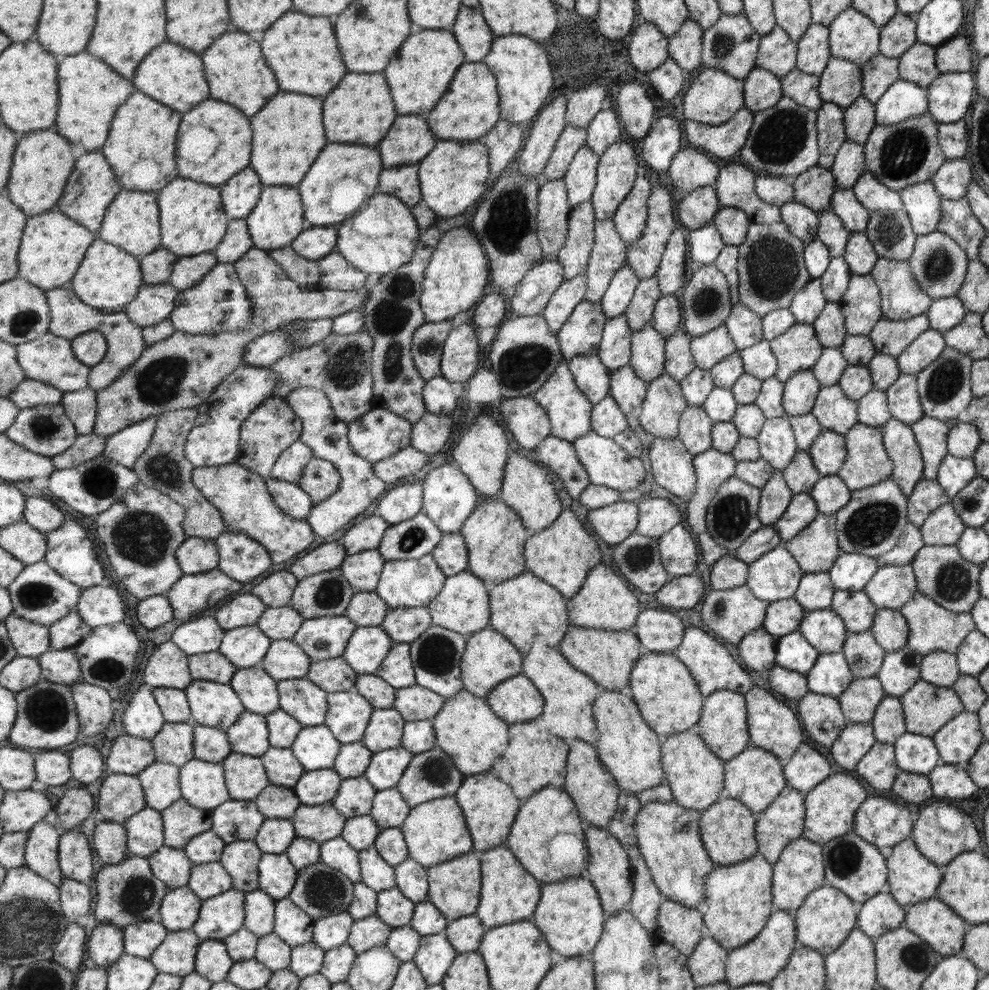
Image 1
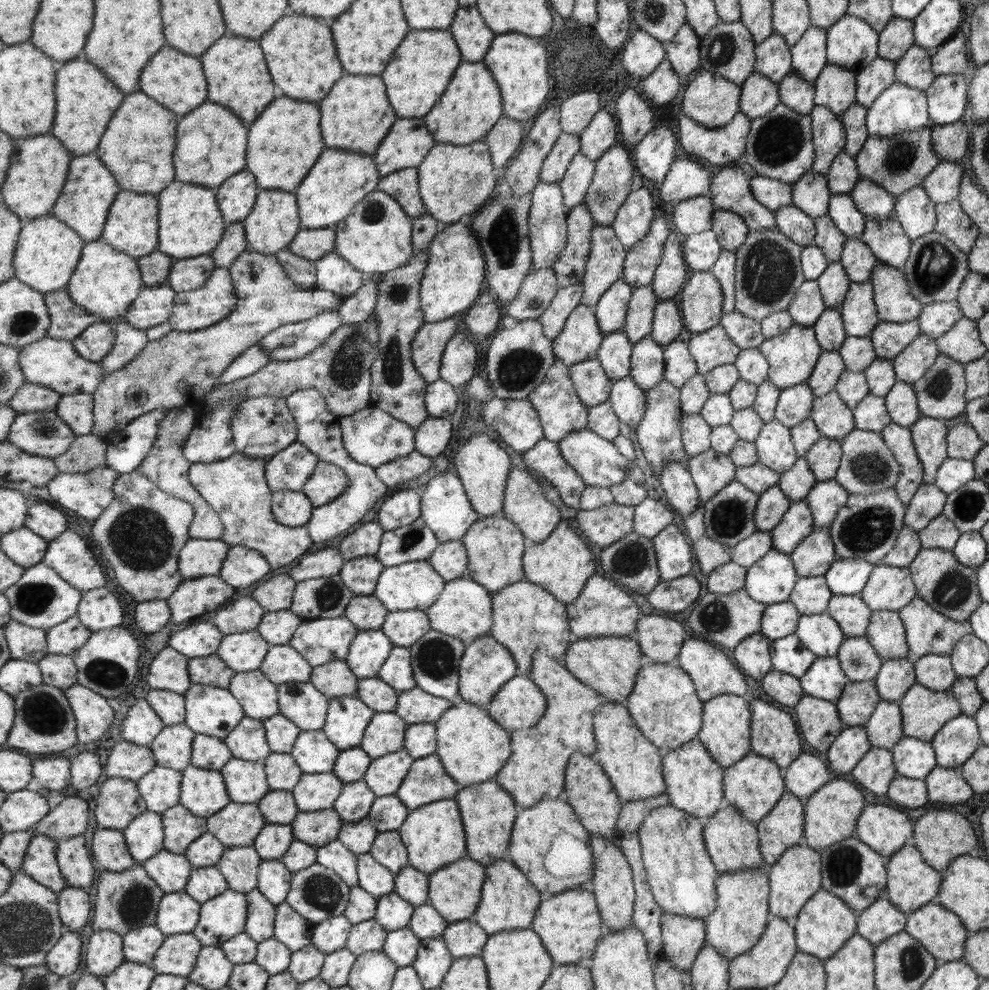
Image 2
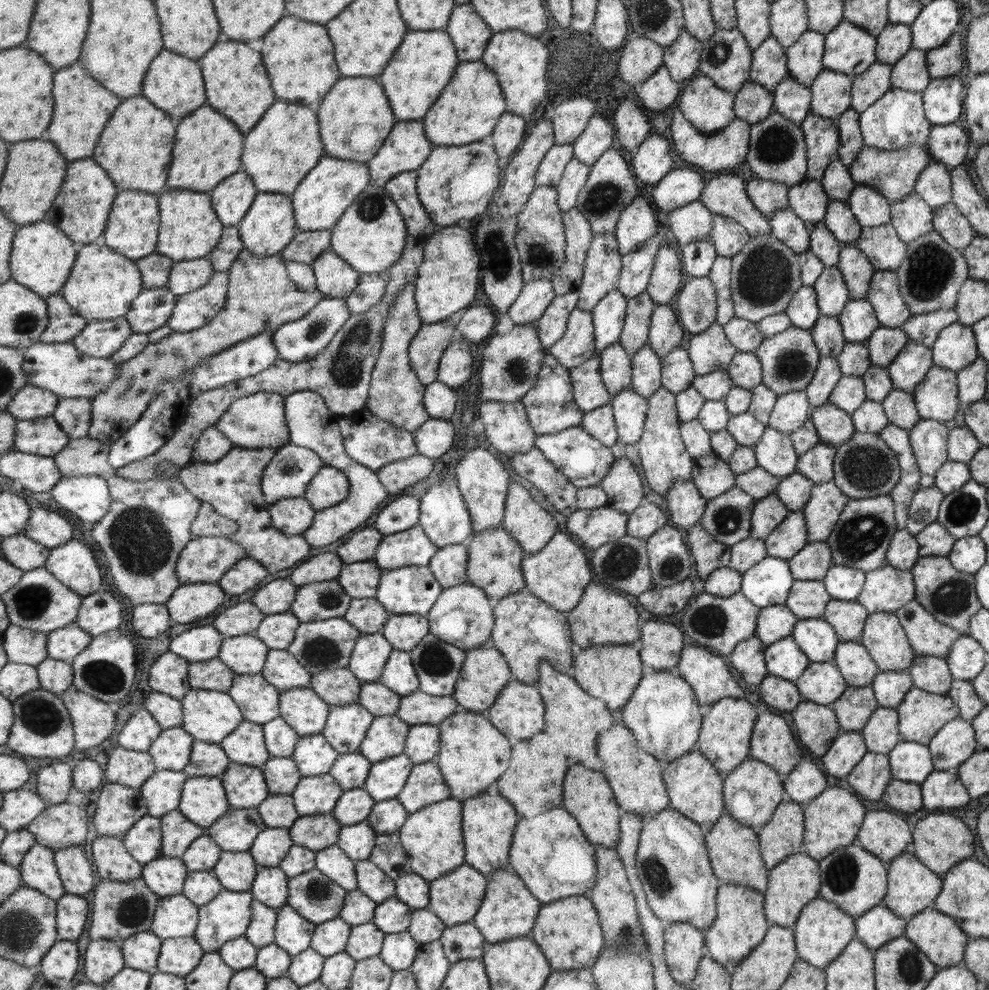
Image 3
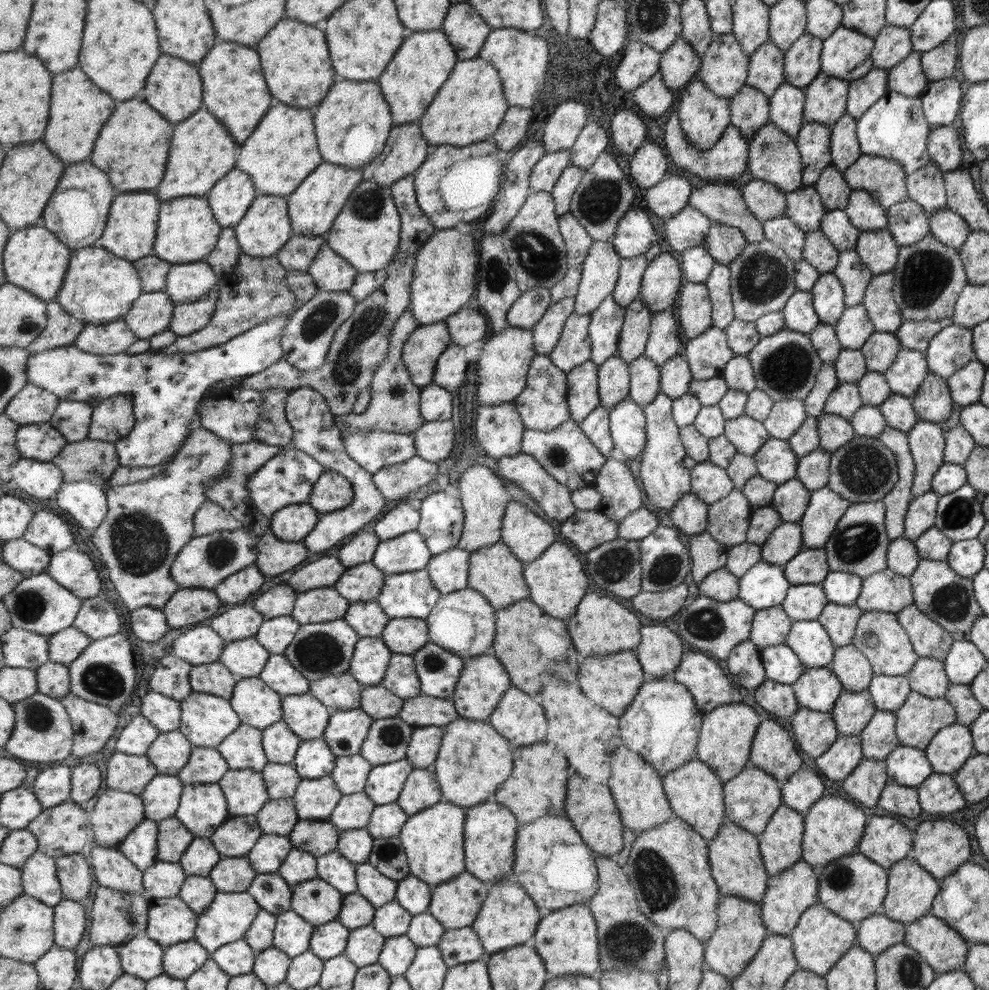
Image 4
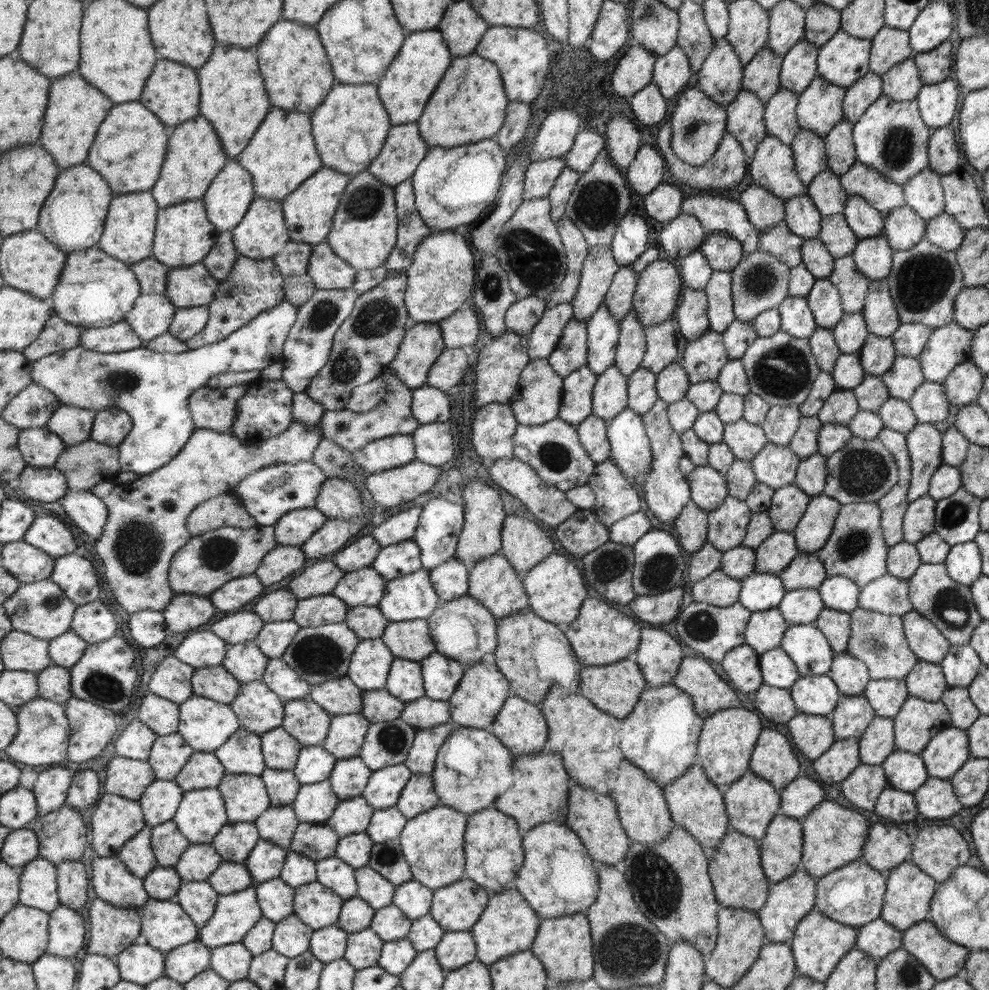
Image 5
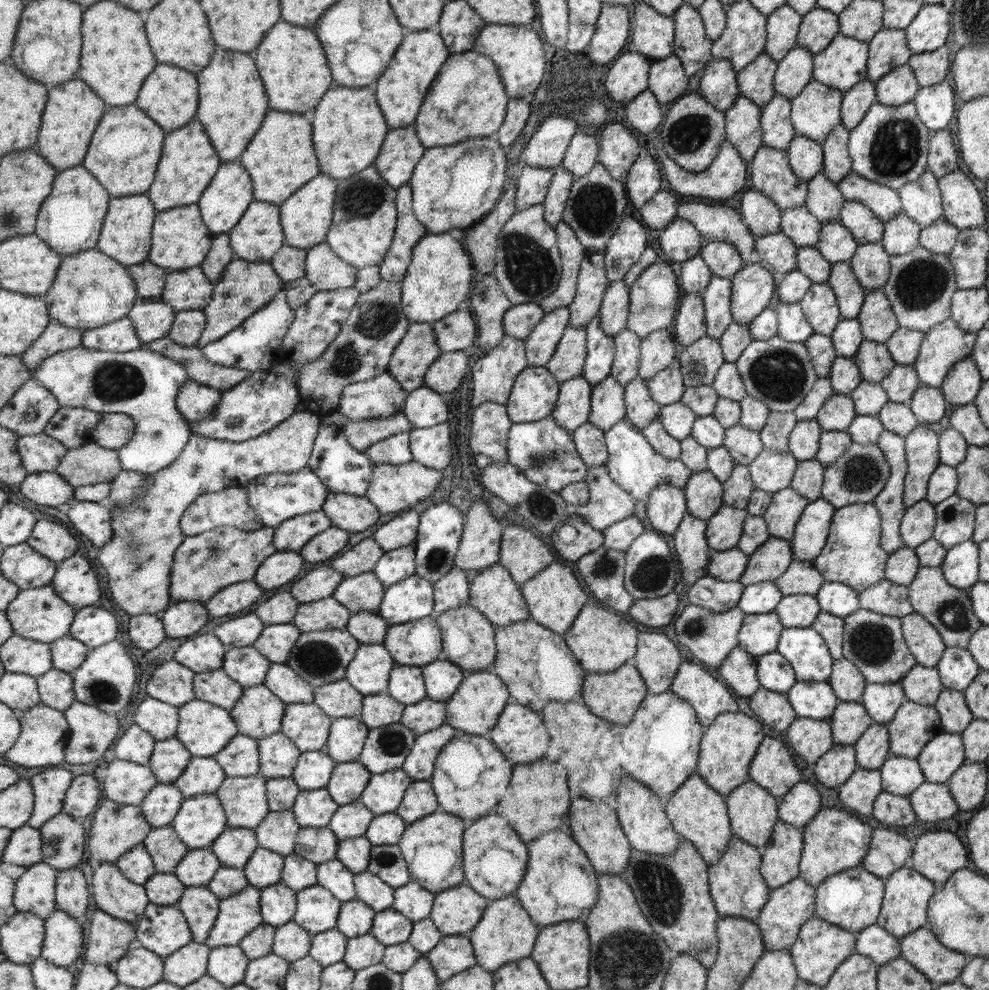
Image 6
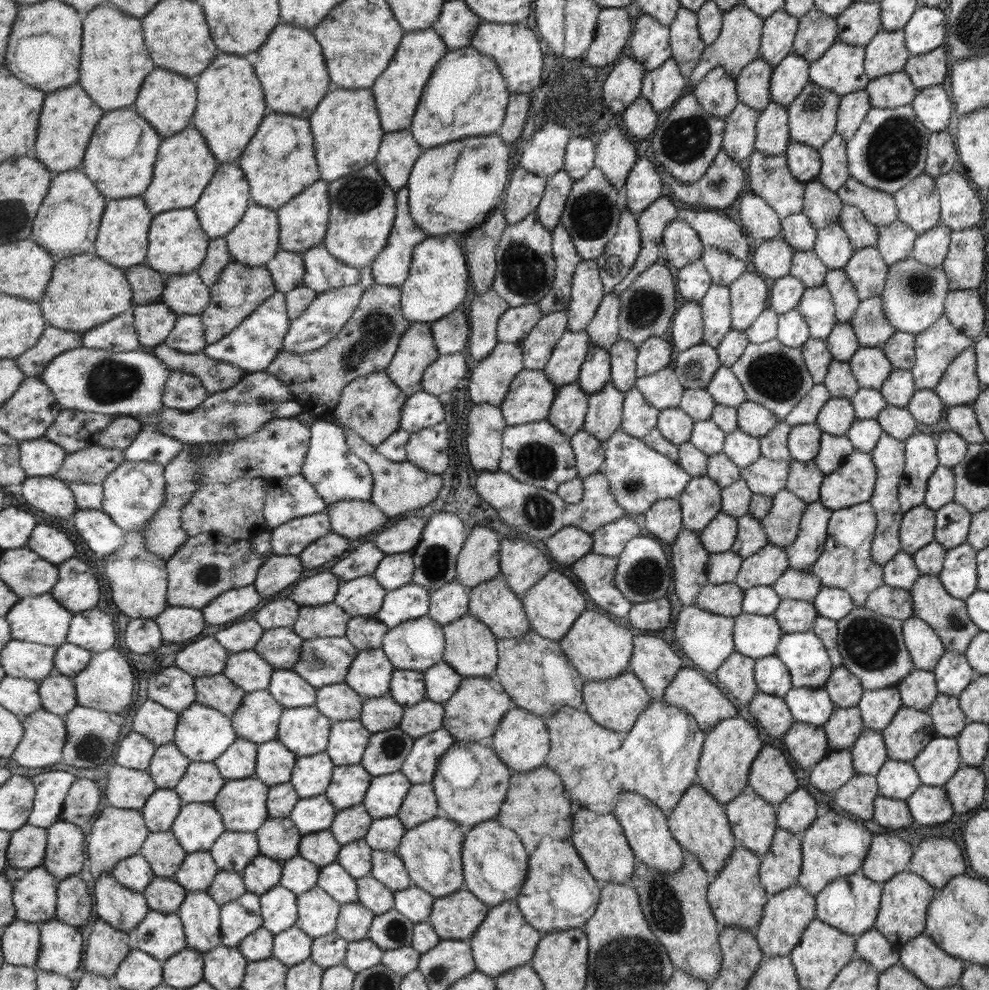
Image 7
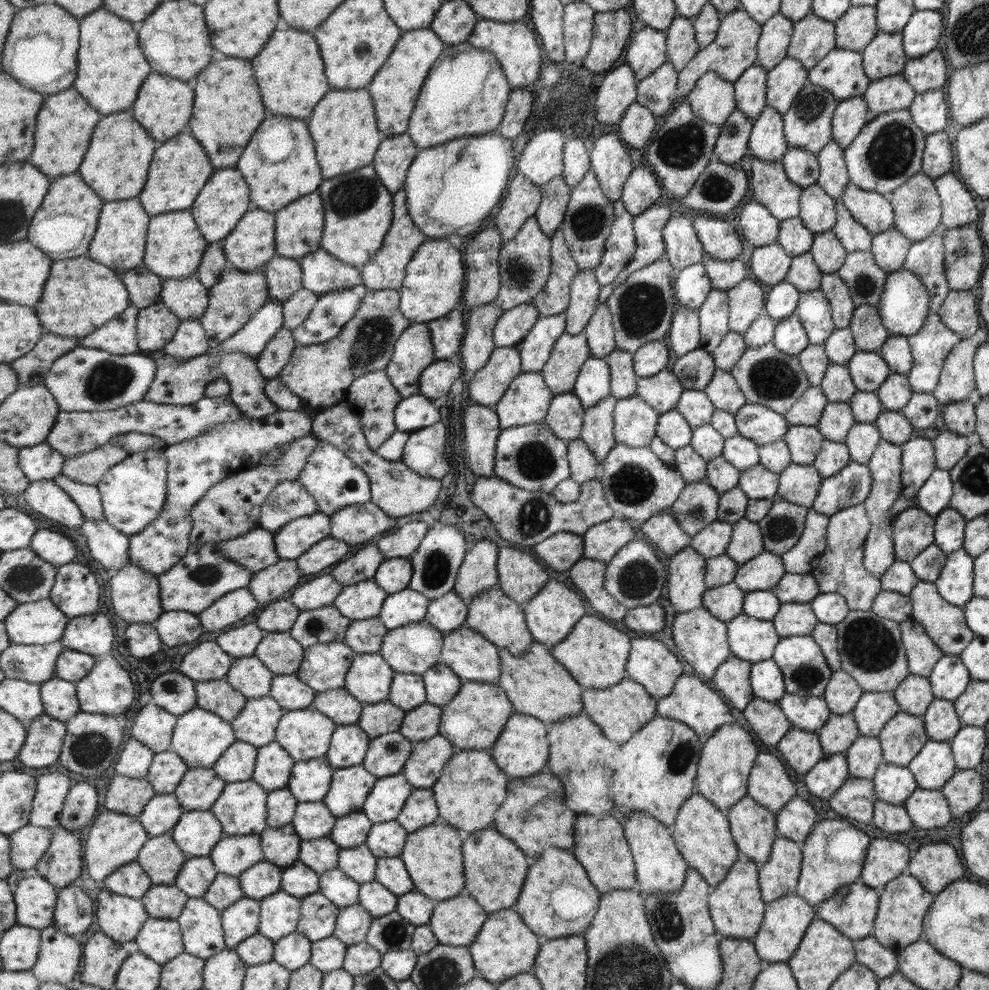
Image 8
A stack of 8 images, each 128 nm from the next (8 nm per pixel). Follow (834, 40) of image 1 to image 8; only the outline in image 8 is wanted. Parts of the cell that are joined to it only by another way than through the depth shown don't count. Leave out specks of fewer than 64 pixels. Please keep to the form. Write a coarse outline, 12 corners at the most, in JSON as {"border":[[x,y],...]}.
{"border":[[832,49],[807,83],[835,100],[861,97],[869,80],[859,52]]}

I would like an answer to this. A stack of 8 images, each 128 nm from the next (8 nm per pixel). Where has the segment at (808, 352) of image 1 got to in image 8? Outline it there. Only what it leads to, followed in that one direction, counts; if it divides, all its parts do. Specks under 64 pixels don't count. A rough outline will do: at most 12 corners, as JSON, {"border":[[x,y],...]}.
{"border":[[768,342],[728,370],[747,403],[782,415],[810,386]]}

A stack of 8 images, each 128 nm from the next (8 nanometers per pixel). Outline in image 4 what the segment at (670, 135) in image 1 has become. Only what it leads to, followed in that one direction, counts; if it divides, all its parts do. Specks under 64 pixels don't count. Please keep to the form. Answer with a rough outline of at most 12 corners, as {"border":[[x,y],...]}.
{"border":[[650,139],[630,160],[645,189],[660,184],[671,162]]}

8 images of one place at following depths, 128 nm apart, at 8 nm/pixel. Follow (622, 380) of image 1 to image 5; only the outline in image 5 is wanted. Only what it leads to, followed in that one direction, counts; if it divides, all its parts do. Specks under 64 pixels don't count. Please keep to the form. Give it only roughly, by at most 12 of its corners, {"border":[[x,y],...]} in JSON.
{"border":[[628,407],[608,425],[612,460],[632,482],[652,472],[644,417]]}

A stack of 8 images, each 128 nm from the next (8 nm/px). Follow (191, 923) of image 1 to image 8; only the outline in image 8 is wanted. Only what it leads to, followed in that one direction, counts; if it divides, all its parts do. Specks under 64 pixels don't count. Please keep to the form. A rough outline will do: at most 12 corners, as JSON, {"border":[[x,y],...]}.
{"border":[[150,916],[136,936],[164,966],[186,950],[178,920]]}

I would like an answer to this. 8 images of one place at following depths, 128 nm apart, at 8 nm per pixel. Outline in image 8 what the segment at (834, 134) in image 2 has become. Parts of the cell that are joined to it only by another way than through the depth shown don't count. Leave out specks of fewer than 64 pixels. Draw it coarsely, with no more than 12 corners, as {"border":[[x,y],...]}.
{"border":[[788,147],[780,159],[787,180],[803,189],[816,182],[816,156]]}

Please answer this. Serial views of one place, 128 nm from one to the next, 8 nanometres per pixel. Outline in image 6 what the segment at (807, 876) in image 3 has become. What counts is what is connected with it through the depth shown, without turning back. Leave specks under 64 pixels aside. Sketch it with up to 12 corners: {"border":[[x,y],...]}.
{"border":[[798,876],[769,891],[755,921],[764,950],[788,949],[814,916]]}

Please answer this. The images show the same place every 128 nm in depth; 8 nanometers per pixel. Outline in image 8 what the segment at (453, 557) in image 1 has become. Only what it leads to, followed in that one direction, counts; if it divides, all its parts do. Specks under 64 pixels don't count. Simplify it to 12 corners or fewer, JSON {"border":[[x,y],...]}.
{"border":[[453,590],[432,599],[425,620],[443,634],[468,622],[468,606]]}

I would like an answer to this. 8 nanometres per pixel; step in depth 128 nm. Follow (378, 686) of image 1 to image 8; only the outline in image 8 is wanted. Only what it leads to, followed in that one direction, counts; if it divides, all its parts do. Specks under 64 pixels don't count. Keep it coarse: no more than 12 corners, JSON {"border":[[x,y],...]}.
{"border":[[365,704],[357,724],[374,739],[399,731],[408,711]]}

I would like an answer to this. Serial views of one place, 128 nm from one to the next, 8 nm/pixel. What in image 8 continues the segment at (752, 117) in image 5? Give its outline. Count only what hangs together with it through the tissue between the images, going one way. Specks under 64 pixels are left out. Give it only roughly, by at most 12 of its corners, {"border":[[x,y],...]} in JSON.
{"border":[[736,108],[720,126],[713,150],[733,165],[747,152],[751,122]]}

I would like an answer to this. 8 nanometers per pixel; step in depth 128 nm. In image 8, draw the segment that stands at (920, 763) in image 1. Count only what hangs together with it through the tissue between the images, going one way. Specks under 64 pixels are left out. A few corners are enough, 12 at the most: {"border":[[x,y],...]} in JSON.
{"border":[[906,766],[874,772],[876,800],[901,805],[916,782]]}

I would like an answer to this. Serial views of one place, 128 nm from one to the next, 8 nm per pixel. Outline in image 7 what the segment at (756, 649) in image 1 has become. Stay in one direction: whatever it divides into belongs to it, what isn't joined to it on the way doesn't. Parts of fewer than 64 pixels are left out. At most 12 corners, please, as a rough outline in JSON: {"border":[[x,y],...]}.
{"border":[[734,651],[715,680],[738,705],[757,692],[755,659]]}

